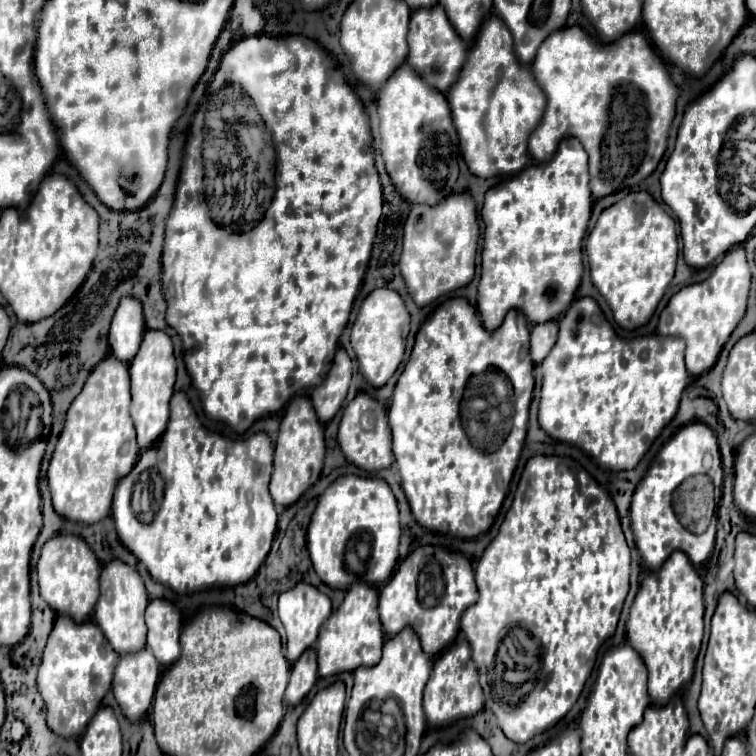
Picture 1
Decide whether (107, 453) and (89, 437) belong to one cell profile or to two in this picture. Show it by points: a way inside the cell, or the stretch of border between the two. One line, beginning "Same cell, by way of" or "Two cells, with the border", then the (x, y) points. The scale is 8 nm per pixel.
Same cell, by way of (107, 436)

